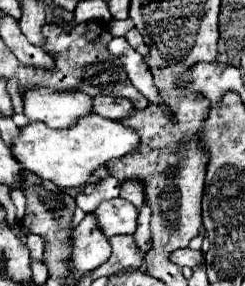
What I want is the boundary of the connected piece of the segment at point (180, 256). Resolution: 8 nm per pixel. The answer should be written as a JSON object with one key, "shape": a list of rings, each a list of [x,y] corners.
{"shape":[[[177,249],[175,253],[171,253],[169,255],[171,257],[171,261],[175,263],[175,265],[179,265],[179,267],[195,267],[195,265],[199,265],[199,263],[203,263],[203,253],[201,251],[193,251],[193,249]]]}

